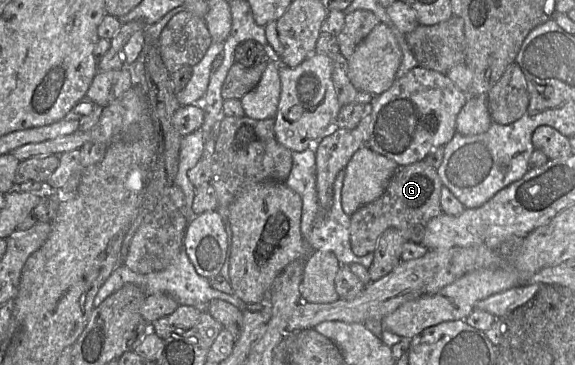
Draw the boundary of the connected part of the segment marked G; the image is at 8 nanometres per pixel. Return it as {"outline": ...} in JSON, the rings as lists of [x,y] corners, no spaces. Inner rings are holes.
{"outline":[[[424,161],[398,167],[382,196],[360,207],[350,217],[350,244],[352,252],[356,256],[364,256],[370,252],[374,252],[379,237],[389,228],[397,229],[406,241],[420,243],[427,223],[443,213],[440,205],[442,187],[443,183],[437,174],[437,170]]]}

